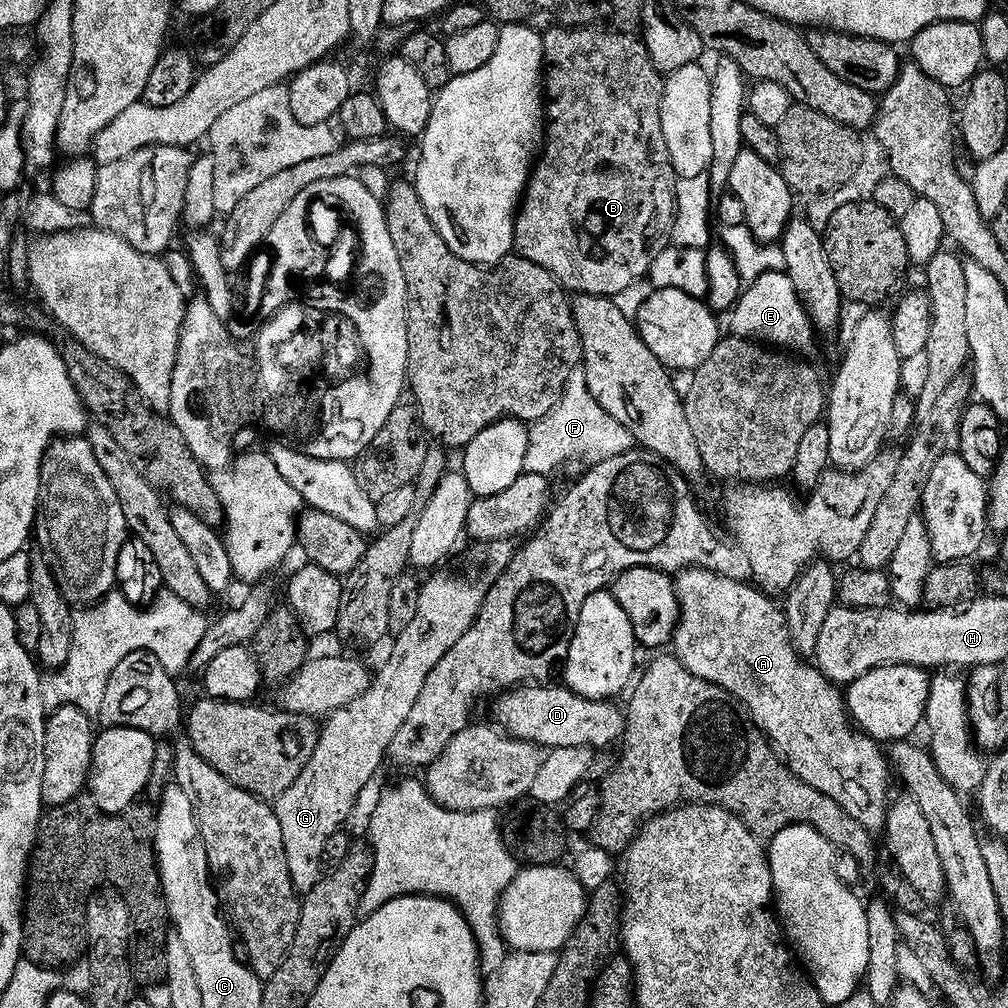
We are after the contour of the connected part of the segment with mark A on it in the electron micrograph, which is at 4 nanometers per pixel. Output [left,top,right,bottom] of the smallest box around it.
[674,568,890,833]

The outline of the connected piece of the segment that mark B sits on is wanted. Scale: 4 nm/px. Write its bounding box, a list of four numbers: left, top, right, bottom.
[515,28,678,298]

